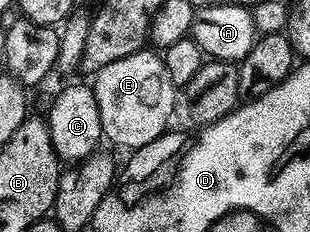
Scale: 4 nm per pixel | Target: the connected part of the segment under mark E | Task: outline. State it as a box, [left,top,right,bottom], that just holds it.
[94,51,179,151]

